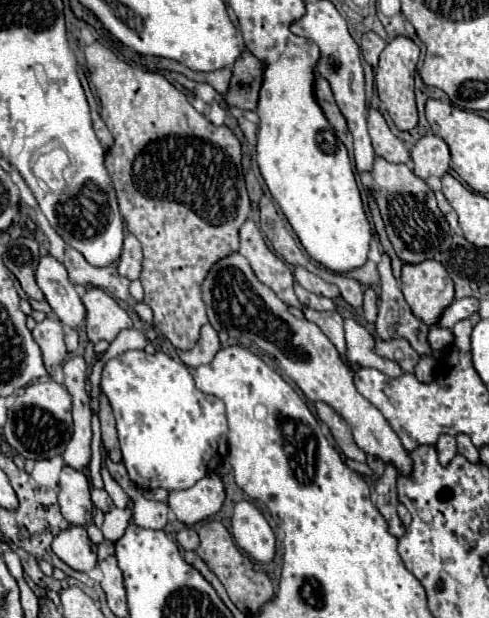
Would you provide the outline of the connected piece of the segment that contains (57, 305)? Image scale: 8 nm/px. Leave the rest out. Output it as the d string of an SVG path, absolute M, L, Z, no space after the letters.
M51 255L41 257L35 271L35 279L59 321L65 327L79 327L85 319L85 307L73 283L69 281L63 263L59 263Z

